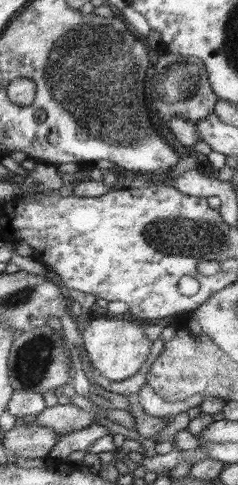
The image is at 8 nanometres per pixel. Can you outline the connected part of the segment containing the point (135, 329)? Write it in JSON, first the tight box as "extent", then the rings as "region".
{"extent":[83,316,150,382],"region":[[[103,316],[90,320],[90,324],[83,332],[83,342],[87,356],[102,377],[114,382],[120,382],[132,377],[150,353],[150,341],[146,339],[144,331],[140,329],[138,321],[120,321],[114,316]]]}

